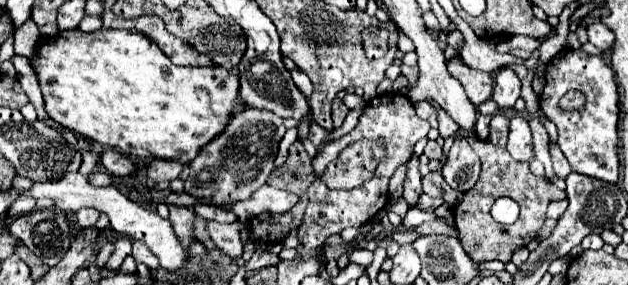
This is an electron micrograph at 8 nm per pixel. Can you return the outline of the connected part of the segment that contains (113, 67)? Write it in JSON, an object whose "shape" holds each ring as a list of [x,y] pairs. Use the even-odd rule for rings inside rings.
{"shape":[[[99,29],[95,33],[61,31],[61,37],[55,37],[53,41],[43,39],[43,43],[37,49],[37,57],[31,61],[31,67],[39,75],[39,83],[41,83],[41,91],[43,91],[43,99],[45,99],[45,111],[49,113],[51,119],[55,119],[63,127],[71,129],[73,133],[79,133],[85,139],[97,141],[107,147],[119,147],[119,151],[123,155],[133,155],[133,157],[175,159],[175,161],[187,165],[197,157],[199,149],[203,149],[209,141],[213,141],[217,135],[221,135],[225,131],[225,125],[229,125],[233,113],[239,113],[245,107],[245,103],[239,97],[239,77],[237,75],[233,75],[221,67],[177,67],[169,61],[169,57],[157,45],[153,45],[153,41],[149,41],[143,33],[137,33],[137,31],[121,31],[121,29]]]}

